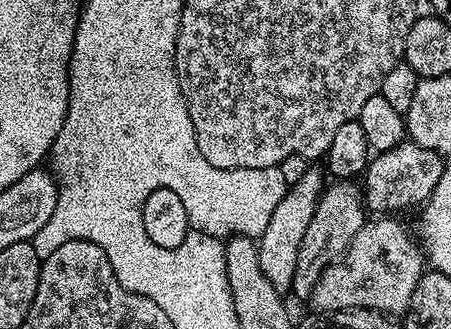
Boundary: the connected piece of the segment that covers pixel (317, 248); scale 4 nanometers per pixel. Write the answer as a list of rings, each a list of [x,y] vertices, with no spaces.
[[[335,181],[322,190],[317,201],[315,215],[308,224],[307,232],[299,247],[298,262],[295,263],[295,276],[290,290],[299,297],[310,298],[318,279],[328,269],[330,264],[340,260],[349,249],[352,239],[359,233],[367,220],[367,211],[361,189],[351,181]]]

